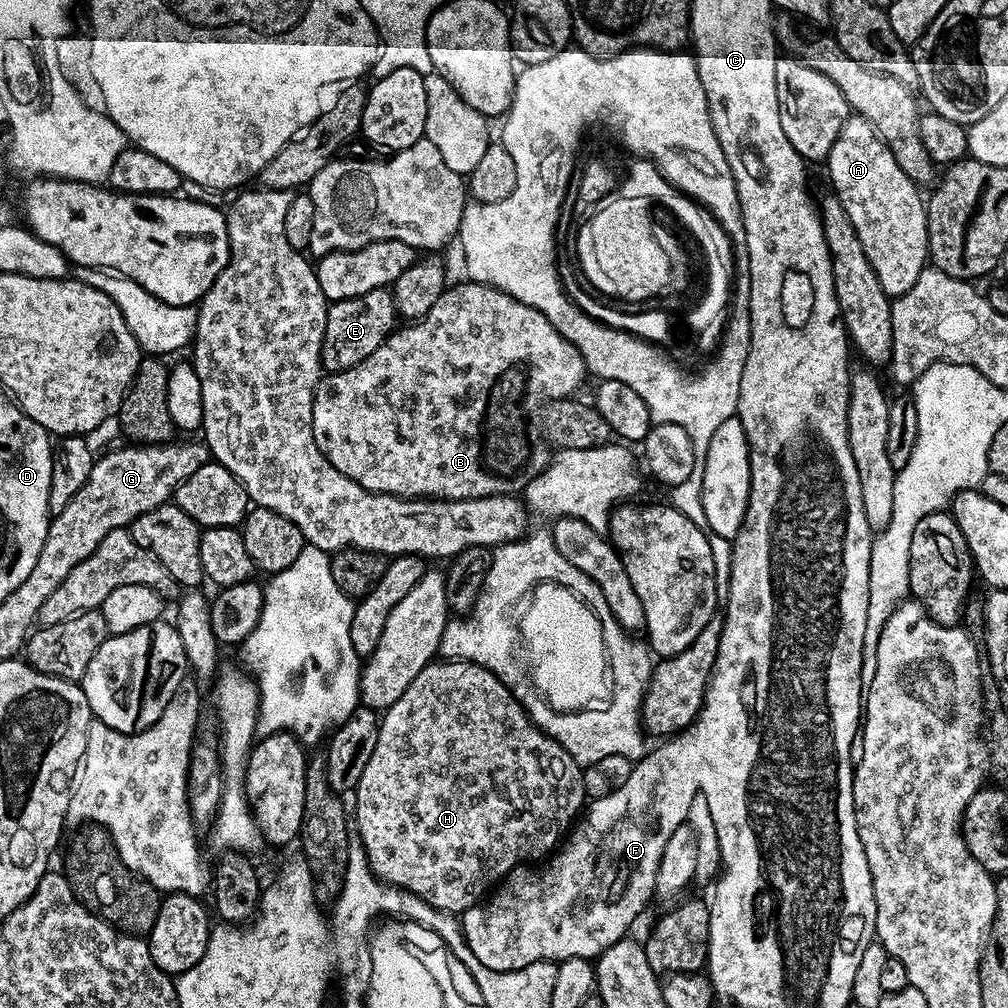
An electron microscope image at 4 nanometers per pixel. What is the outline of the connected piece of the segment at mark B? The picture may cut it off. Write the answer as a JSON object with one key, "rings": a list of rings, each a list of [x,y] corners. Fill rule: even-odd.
{"rings":[[[463,282],[464,284],[456,284],[445,287],[444,292],[438,298],[438,302],[434,302],[434,306],[430,306],[428,313],[421,320],[409,323],[408,328],[403,326],[397,327],[388,339],[382,342],[382,346],[378,346],[378,350],[374,350],[374,354],[370,354],[370,358],[366,358],[358,366],[350,366],[350,370],[342,370],[341,372],[329,372],[321,375],[316,393],[314,394],[314,406],[312,407],[312,429],[314,430],[314,442],[318,442],[318,450],[322,450],[322,454],[333,464],[342,474],[346,474],[346,478],[350,478],[354,482],[358,482],[358,486],[362,486],[371,492],[381,492],[382,494],[390,494],[391,496],[407,496],[409,498],[431,498],[433,500],[469,500],[470,498],[486,498],[487,496],[511,496],[520,494],[531,484],[532,479],[538,474],[542,474],[548,469],[550,463],[550,448],[544,439],[544,429],[542,427],[542,413],[551,400],[566,400],[573,395],[572,392],[586,377],[586,369],[584,360],[578,354],[578,350],[570,342],[566,342],[566,338],[562,338],[562,334],[558,334],[558,330],[554,330],[554,326],[550,326],[550,322],[538,310],[534,310],[530,306],[526,306],[522,302],[518,302],[510,294],[506,294],[497,288],[491,288],[489,284],[477,284],[475,282]]]}

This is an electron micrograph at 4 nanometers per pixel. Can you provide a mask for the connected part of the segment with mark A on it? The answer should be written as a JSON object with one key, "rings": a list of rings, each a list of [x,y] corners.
{"rings":[[[855,114],[849,115],[842,126],[834,146],[826,161],[828,176],[832,179],[831,191],[842,202],[842,210],[846,210],[850,222],[854,222],[854,230],[858,230],[858,242],[862,242],[862,250],[866,250],[866,258],[870,258],[870,266],[878,274],[878,282],[882,282],[882,290],[890,298],[906,294],[914,282],[918,282],[918,274],[929,263],[928,254],[928,210],[925,197],[920,197],[921,189],[906,174],[902,174],[902,166],[894,162],[894,154],[885,146],[883,140],[876,135],[874,126],[866,122],[866,118]]]}

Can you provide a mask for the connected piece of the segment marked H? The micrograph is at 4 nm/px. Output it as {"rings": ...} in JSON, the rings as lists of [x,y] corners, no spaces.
{"rings":[[[444,658],[441,661],[441,664],[427,664],[418,678],[406,686],[406,694],[402,694],[402,698],[398,698],[398,702],[394,702],[379,717],[380,729],[378,742],[374,742],[374,754],[370,754],[370,762],[366,762],[366,770],[362,770],[362,778],[358,778],[354,789],[354,832],[360,835],[358,843],[368,858],[369,868],[381,881],[412,891],[439,911],[463,914],[470,906],[478,903],[493,885],[503,880],[511,868],[536,862],[532,860],[543,861],[561,843],[562,837],[581,815],[586,804],[584,768],[574,762],[569,752],[562,750],[557,740],[550,738],[528,717],[528,711],[518,703],[514,694],[510,694],[510,690],[506,690],[506,686],[502,686],[502,682],[498,682],[490,670],[474,666],[470,660]]]}

